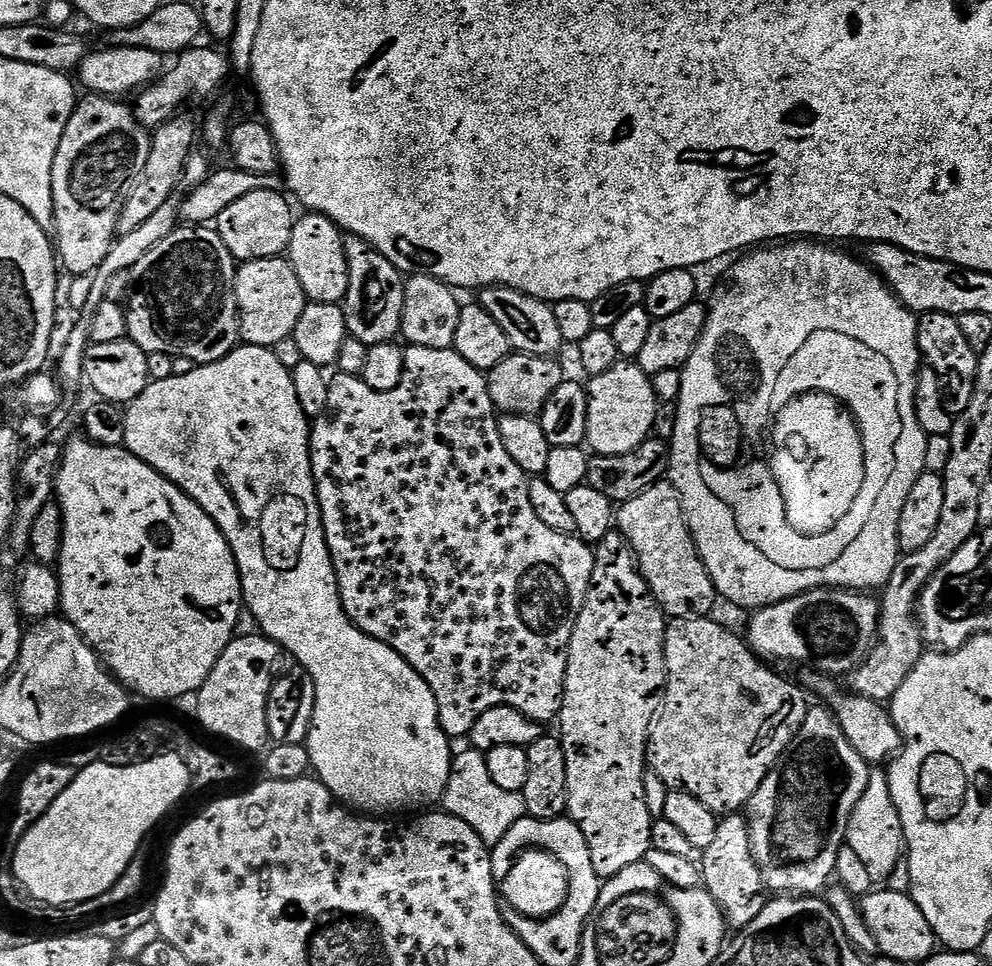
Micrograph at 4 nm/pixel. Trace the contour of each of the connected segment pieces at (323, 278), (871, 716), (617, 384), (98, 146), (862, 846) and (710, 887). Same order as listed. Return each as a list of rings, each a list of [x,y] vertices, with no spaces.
[[[321,212],[303,213],[304,217],[297,219],[292,226],[290,242],[286,259],[291,264],[294,274],[298,274],[298,282],[302,282],[302,290],[305,297],[314,304],[340,304],[350,286],[350,274],[348,273],[348,259],[344,249],[345,233],[330,218],[326,218]]]
[[[808,670],[803,674],[805,675],[804,681],[802,681],[803,687],[813,697],[816,695],[824,699],[821,701],[831,708],[833,717],[842,726],[842,734],[846,734],[850,746],[854,746],[854,750],[858,750],[858,754],[862,754],[862,758],[869,766],[887,765],[899,753],[902,743],[900,731],[898,726],[894,726],[891,711],[881,701],[849,694],[847,691],[845,691],[846,693],[840,692],[839,686],[836,685],[839,683],[835,679],[815,670]]]
[[[621,362],[614,370],[598,374],[587,381],[588,439],[587,447],[598,456],[630,454],[653,435],[658,401],[652,388],[653,377],[646,375],[635,362]]]
[[[99,94],[88,96],[77,103],[70,114],[70,122],[66,122],[66,130],[62,134],[62,142],[58,142],[58,154],[54,154],[54,174],[52,189],[54,190],[54,248],[58,253],[59,263],[68,272],[76,276],[87,277],[102,266],[103,260],[112,245],[118,239],[122,206],[138,178],[142,174],[142,166],[146,166],[146,158],[150,154],[152,132],[140,124],[135,111],[128,108],[116,98]]]
[[[869,775],[866,791],[862,794],[858,806],[854,806],[854,814],[850,814],[846,847],[857,852],[855,863],[867,870],[873,882],[887,880],[885,889],[894,893],[910,890],[910,870],[907,863],[902,862],[906,856],[902,818],[898,818],[894,798],[890,798],[887,775]]]
[[[733,814],[721,819],[718,834],[714,834],[710,846],[703,849],[699,865],[702,886],[712,895],[714,902],[718,902],[729,929],[739,930],[750,926],[750,922],[762,914],[766,903],[764,879],[752,857],[750,830],[743,815]]]

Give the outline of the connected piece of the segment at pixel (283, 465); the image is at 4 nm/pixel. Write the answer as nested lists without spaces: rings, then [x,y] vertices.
[[[241,343],[230,355],[218,362],[189,367],[189,372],[181,371],[165,380],[152,380],[148,388],[144,389],[135,401],[127,405],[124,414],[126,438],[123,447],[136,455],[142,462],[149,464],[156,472],[161,472],[171,484],[177,484],[199,508],[206,510],[208,517],[222,530],[222,534],[234,554],[242,582],[245,609],[256,616],[260,632],[282,645],[293,661],[303,671],[310,674],[310,678],[314,682],[316,701],[312,715],[312,728],[308,731],[306,747],[312,763],[311,771],[315,773],[320,783],[325,784],[332,791],[332,795],[340,801],[341,805],[360,814],[367,814],[373,818],[388,818],[393,815],[391,812],[416,814],[421,810],[431,809],[443,801],[446,782],[450,778],[452,769],[453,756],[450,752],[450,740],[448,735],[440,729],[438,706],[427,682],[393,648],[355,628],[342,606],[337,574],[334,570],[333,560],[330,558],[324,528],[321,526],[316,483],[312,477],[312,455],[308,449],[310,417],[304,413],[302,406],[298,406],[298,394],[294,390],[289,365],[284,365],[275,356],[276,354],[270,348],[259,348],[253,344]]]

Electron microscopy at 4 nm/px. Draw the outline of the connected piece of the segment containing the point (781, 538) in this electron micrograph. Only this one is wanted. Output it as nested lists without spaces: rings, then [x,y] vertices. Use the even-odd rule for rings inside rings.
[[[800,238],[795,242],[760,246],[741,255],[737,264],[729,266],[712,296],[712,304],[707,305],[708,320],[694,346],[694,354],[690,354],[681,371],[681,392],[674,404],[676,425],[670,439],[667,475],[678,490],[684,516],[688,519],[688,533],[694,538],[717,593],[747,610],[777,604],[811,588],[883,589],[902,555],[898,542],[902,506],[906,506],[914,482],[918,482],[926,470],[928,437],[922,426],[918,426],[914,410],[916,373],[922,367],[920,347],[916,345],[917,313],[911,312],[892,293],[875,268],[863,259],[855,260],[840,248],[843,247]]]

